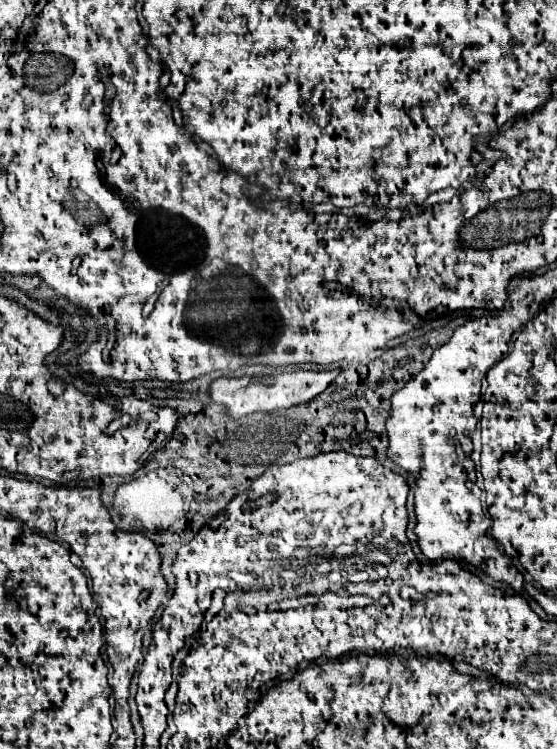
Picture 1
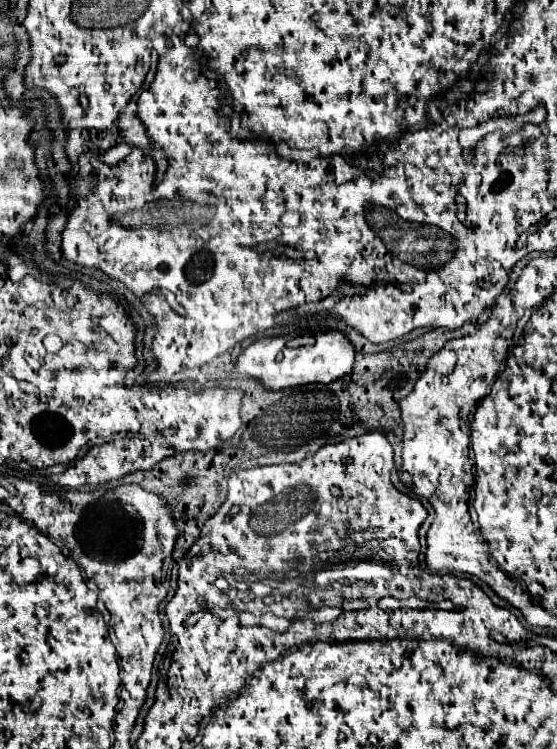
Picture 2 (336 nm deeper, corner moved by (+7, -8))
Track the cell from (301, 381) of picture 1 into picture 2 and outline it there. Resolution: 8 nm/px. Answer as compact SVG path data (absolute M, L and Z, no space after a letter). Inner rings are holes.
M334 329L318 331L314 345L298 347L298 349L290 349L286 345L288 339L290 335L258 339L250 347L246 347L244 353L238 357L236 371L252 375L258 381L262 381L268 389L276 389L276 391L286 389L286 387L296 387L296 385L336 381L340 377L346 377L352 371L356 351L342 331L334 331Z

